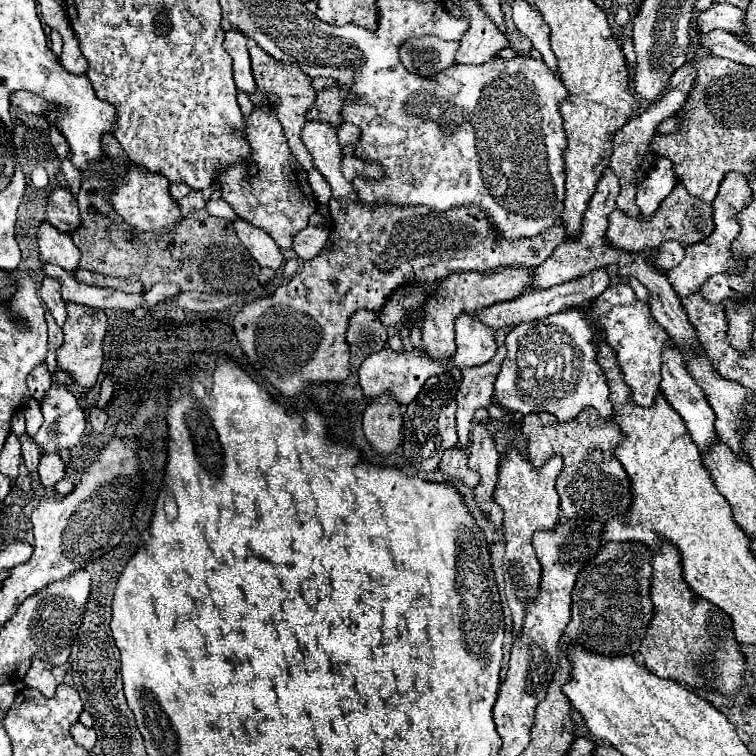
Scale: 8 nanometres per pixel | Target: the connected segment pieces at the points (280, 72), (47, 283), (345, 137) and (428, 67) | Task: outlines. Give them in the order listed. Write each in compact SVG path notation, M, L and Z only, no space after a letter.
M247 42L249 46L249 54L251 54L251 64L253 64L253 76L255 76L255 82L257 82L257 88L265 94L265 98L269 102L275 104L275 114L279 118L279 122L283 124L283 130L285 130L285 136L289 140L289 148L291 152L295 154L295 158L299 160L299 164L305 168L305 170L313 170L315 164L313 164L313 156L309 154L309 150L305 148L303 140L301 140L301 130L307 122L305 114L315 106L315 100L317 100L317 90L311 86L313 78L307 76L297 64L289 64L289 62L279 62L275 60L273 56L269 56L263 48L259 48L255 42Z
M49 276L43 278L43 284L41 284L41 300L45 304L45 308L53 314L55 318L55 324L61 328L63 322L65 322L65 302L61 298L61 284Z
M347 122L341 124L341 128L337 130L337 134L339 134L339 140L341 140L343 146L357 144L359 138L361 138L361 130L357 126L353 126L353 124L347 124Z
M421 36L403 42L399 58L409 72L429 78L447 70L455 62L457 48L459 42L447 42L437 36Z

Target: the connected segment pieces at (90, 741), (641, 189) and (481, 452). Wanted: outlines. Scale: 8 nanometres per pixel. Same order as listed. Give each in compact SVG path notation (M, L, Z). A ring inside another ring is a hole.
M75 722L71 726L71 734L73 734L75 742L79 746L83 746L85 750L91 750L95 746L95 730L93 728L85 728L81 722Z
M657 158L653 168L645 174L643 182L637 186L635 204L639 206L641 214L651 216L659 208L661 200L673 190L675 184L677 184L677 178L673 174L671 160Z
M475 424L471 430L471 448L469 448L469 468L479 472L479 484L475 486L475 496L481 504L493 500L493 490L497 484L497 466L499 452L495 440L483 424Z

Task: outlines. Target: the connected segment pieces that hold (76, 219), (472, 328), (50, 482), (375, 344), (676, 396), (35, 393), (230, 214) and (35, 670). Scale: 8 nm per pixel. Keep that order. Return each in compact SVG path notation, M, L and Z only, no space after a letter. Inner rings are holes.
M55 188L47 198L47 220L59 230L73 234L81 226L77 198L69 188Z
M463 314L455 322L457 334L457 352L449 358L449 364L465 370L471 366L485 364L495 354L495 330L481 324L475 316ZM469 356L469 358L467 358Z
M47 452L39 458L39 478L45 488L53 488L65 476L65 464L55 452Z
M359 310L349 322L347 342L353 346L357 344L359 350L365 354L373 354L383 350L387 344L387 328L379 320L379 312L373 310Z
M669 340L667 348L661 354L661 362L663 362L663 368L661 368L663 380L661 380L659 386L661 386L667 402L681 414L681 418L685 420L685 424L691 432L691 438L699 446L699 450L709 452L711 444L715 444L715 412L711 410L711 406L707 404L705 394L701 392L701 388L695 384L693 376L689 374L687 364L685 364L685 354L679 352L679 348L673 346L673 342Z
M43 362L41 366L37 366L31 376L27 378L27 388L31 392L31 396L37 400L37 402L43 402L45 398L45 392L49 390L49 384L51 384L51 376L47 372L47 364Z
M209 200L207 202L207 210L213 214L213 216L217 216L217 218L225 218L225 220L235 220L237 218L237 214L229 208L229 204L225 204L223 200Z
M31 658L31 668L23 678L23 684L27 688L35 688L39 690L43 696L53 698L57 686L63 682L65 674L67 674L69 662L61 664L61 666L53 666L49 662L43 662L39 658Z

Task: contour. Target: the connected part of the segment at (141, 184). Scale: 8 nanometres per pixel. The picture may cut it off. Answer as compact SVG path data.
M133 164L133 172L125 172L125 184L117 188L117 192L111 196L113 208L119 216L123 216L125 222L145 230L145 232L163 232L165 228L171 228L181 218L181 212L175 206L173 196L169 196L169 180L163 176L153 176L151 172L145 172L143 168L137 168Z

